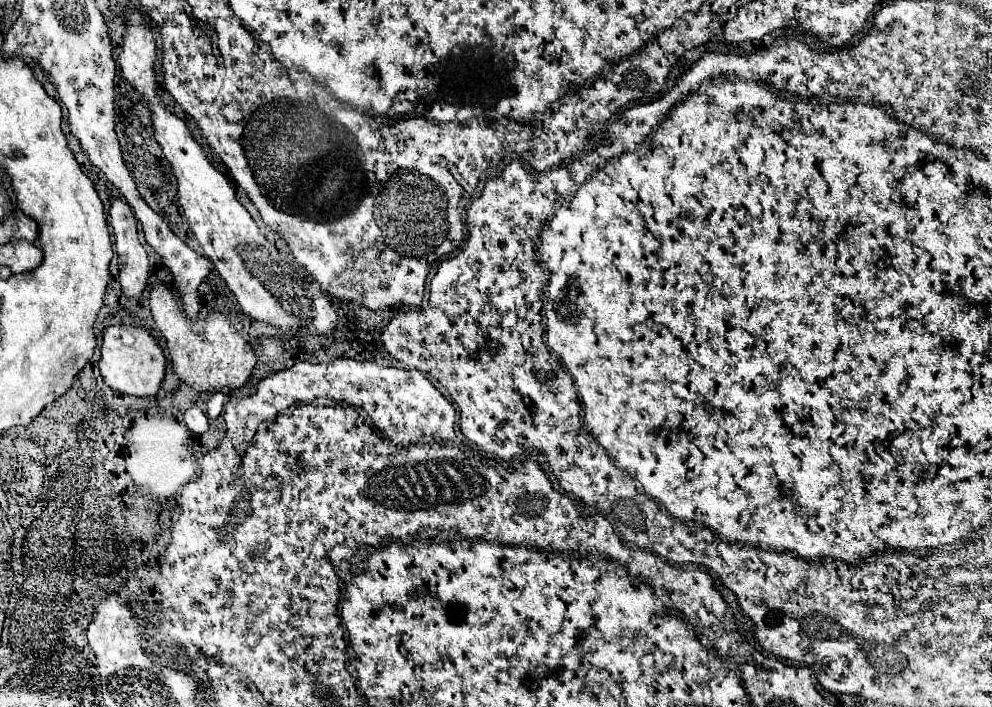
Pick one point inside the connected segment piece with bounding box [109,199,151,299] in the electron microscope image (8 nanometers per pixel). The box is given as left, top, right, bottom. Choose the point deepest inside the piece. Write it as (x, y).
(134, 269)

